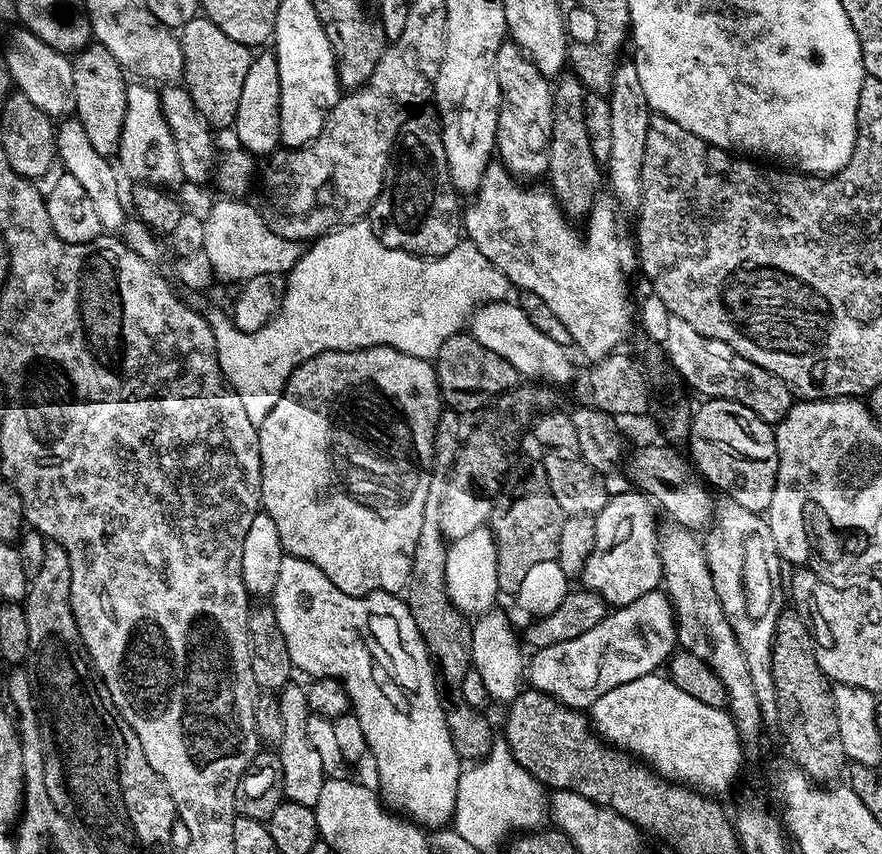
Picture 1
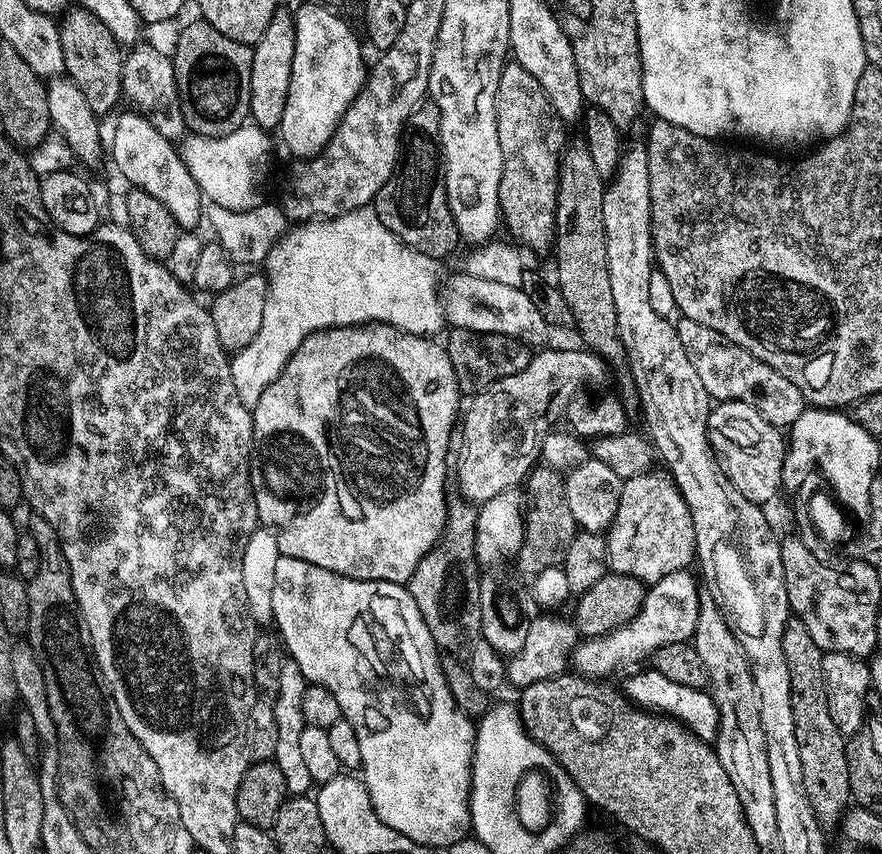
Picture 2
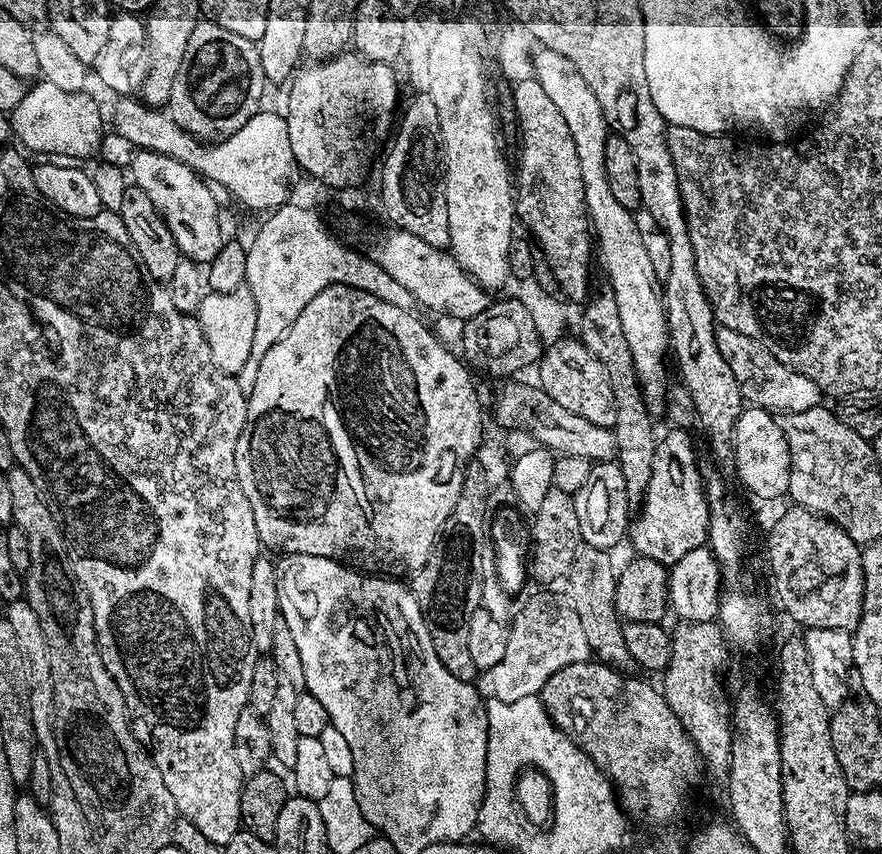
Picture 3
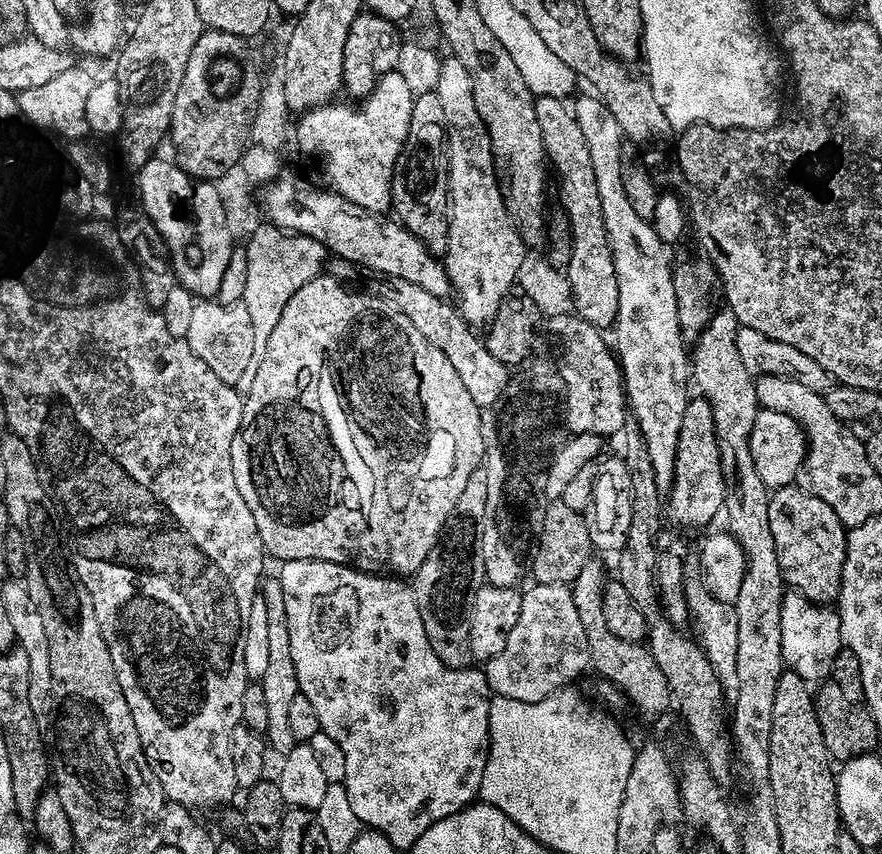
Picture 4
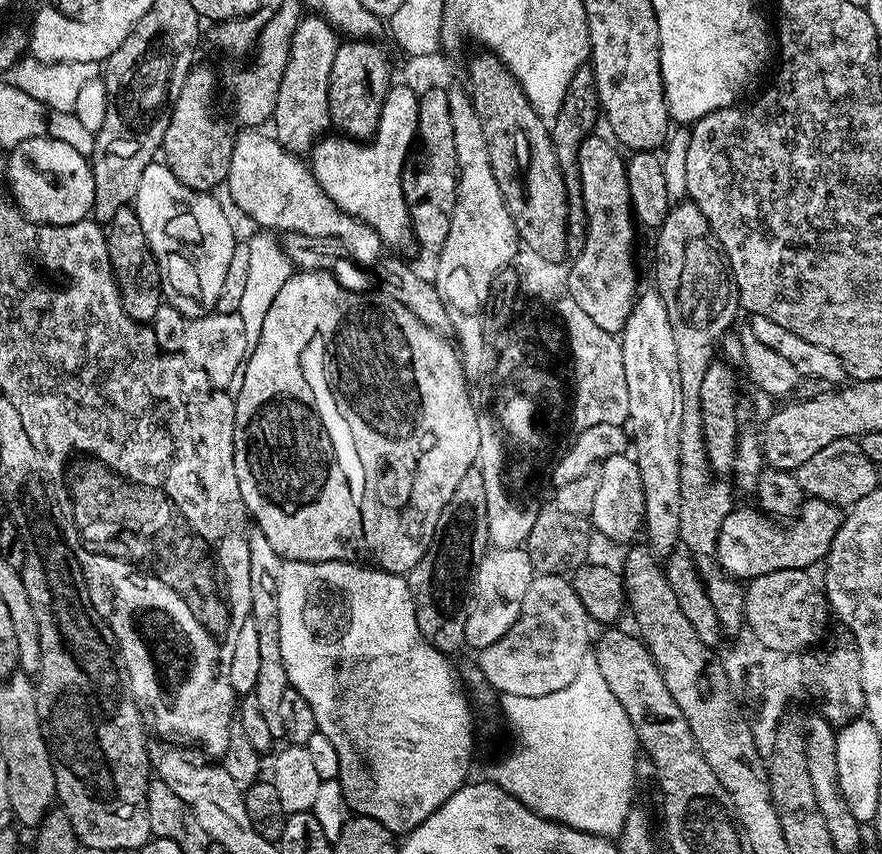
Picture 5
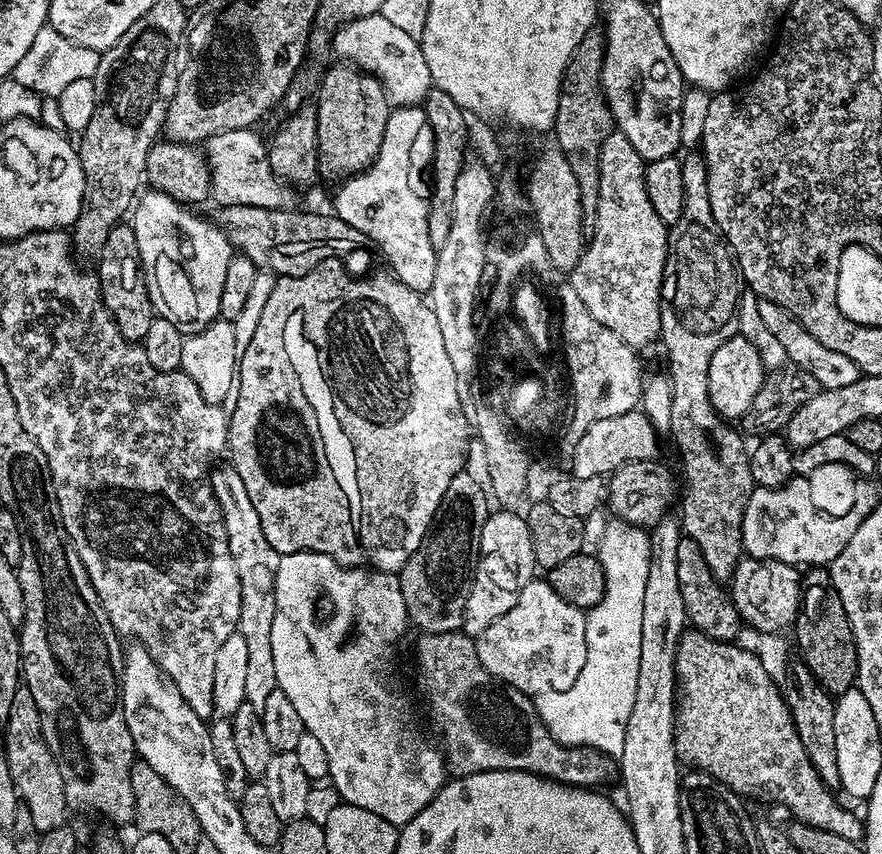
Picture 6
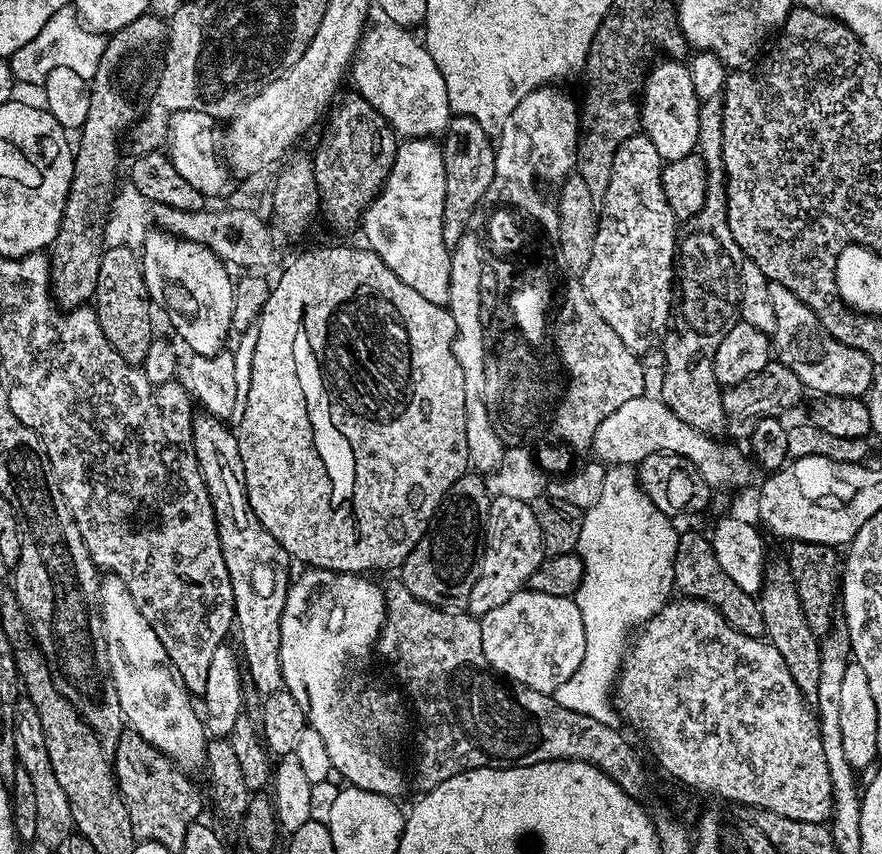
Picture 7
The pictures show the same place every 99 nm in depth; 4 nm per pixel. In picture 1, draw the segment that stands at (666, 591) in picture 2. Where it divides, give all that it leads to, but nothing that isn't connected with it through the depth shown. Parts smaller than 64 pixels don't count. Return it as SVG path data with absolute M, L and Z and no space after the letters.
M656 589L624 607L609 611L601 621L581 636L537 649L528 662L528 679L535 691L553 696L573 710L589 709L594 701L620 684L655 673L663 667L677 647L675 612L667 593Z

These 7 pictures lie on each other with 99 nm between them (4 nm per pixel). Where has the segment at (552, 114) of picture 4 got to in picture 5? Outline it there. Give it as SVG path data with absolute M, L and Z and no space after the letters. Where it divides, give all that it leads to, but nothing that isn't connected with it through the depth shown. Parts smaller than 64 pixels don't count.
M593 134L580 143L578 150L587 232L582 254L573 259L567 269L567 295L572 296L602 330L619 334L624 331L638 295L636 268L632 265L634 215L626 182L625 157L620 157L621 149L608 140Z

